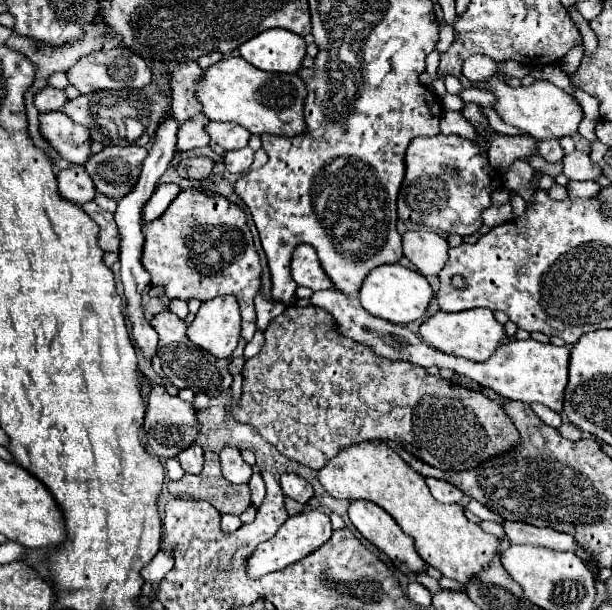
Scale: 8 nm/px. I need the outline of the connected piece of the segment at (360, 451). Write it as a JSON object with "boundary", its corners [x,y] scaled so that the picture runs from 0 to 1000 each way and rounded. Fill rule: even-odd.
{"boundary":[[[596,723],[554,739],[525,772],[521,792],[551,818],[600,818],[645,848],[649,861],[678,884],[678,900],[698,930],[711,930],[753,959],[792,936],[815,907],[819,884],[792,874],[757,844],[750,825],[724,828],[708,818],[694,785],[675,772],[655,749],[619,723]]]}

